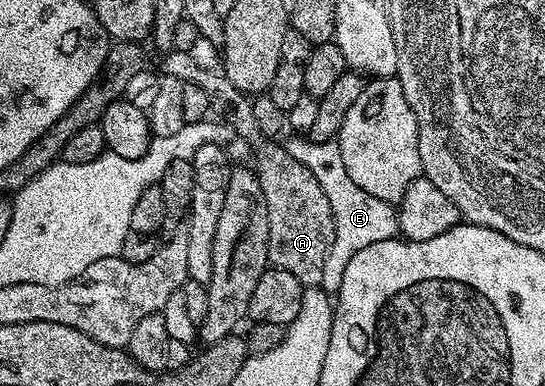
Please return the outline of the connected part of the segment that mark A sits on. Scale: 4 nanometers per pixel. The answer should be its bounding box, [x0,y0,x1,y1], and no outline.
[160,48,335,287]

